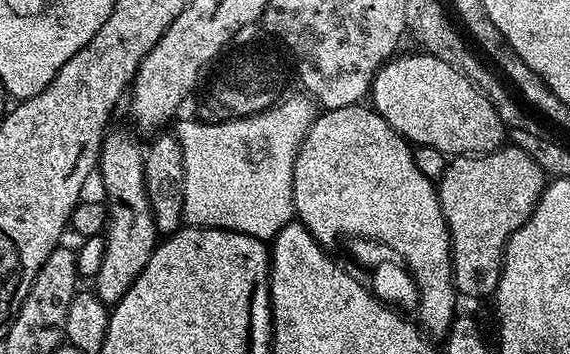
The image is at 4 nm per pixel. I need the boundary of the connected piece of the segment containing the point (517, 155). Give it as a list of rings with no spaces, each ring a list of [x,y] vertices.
[[[502,145],[496,151],[485,155],[458,155],[445,164],[445,173],[439,180],[437,196],[443,209],[443,217],[449,226],[449,244],[453,254],[453,286],[462,296],[477,299],[480,295],[492,296],[499,285],[501,265],[505,253],[505,243],[536,209],[545,191],[547,176],[544,171],[523,153],[523,149],[512,145]]]

